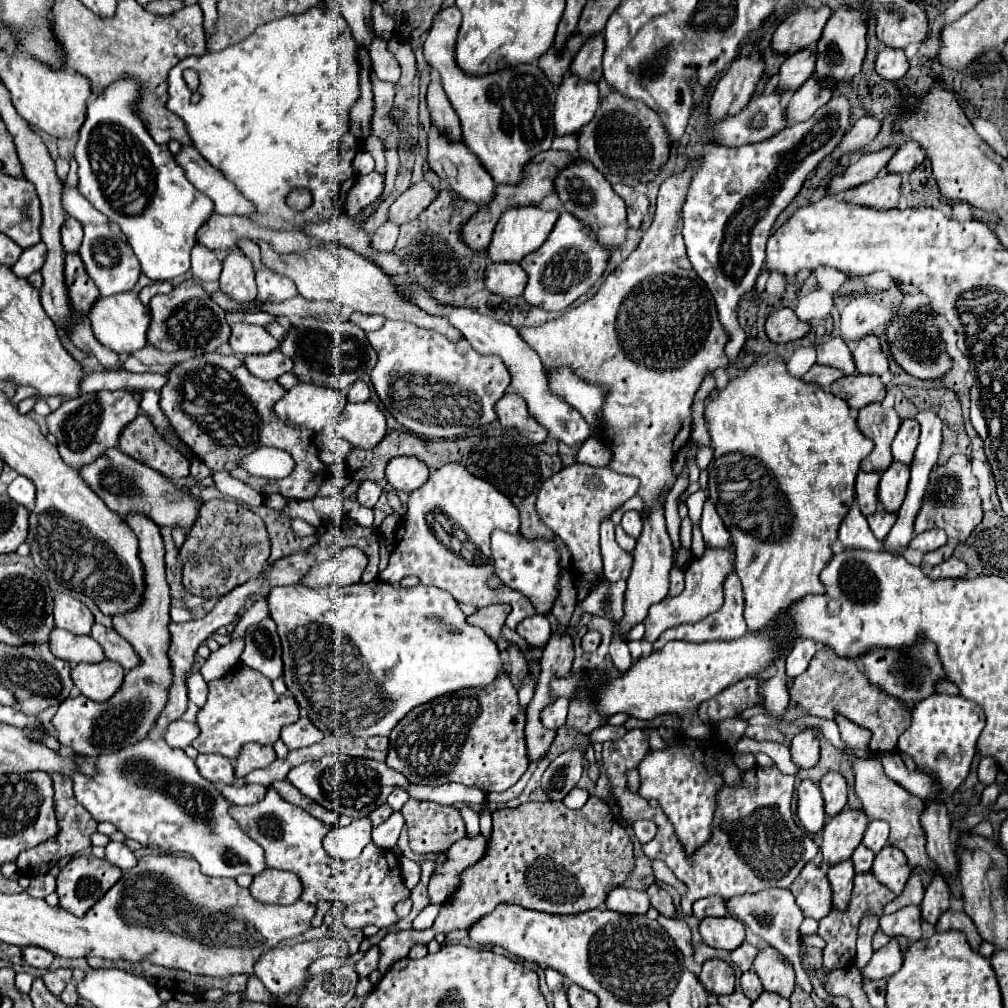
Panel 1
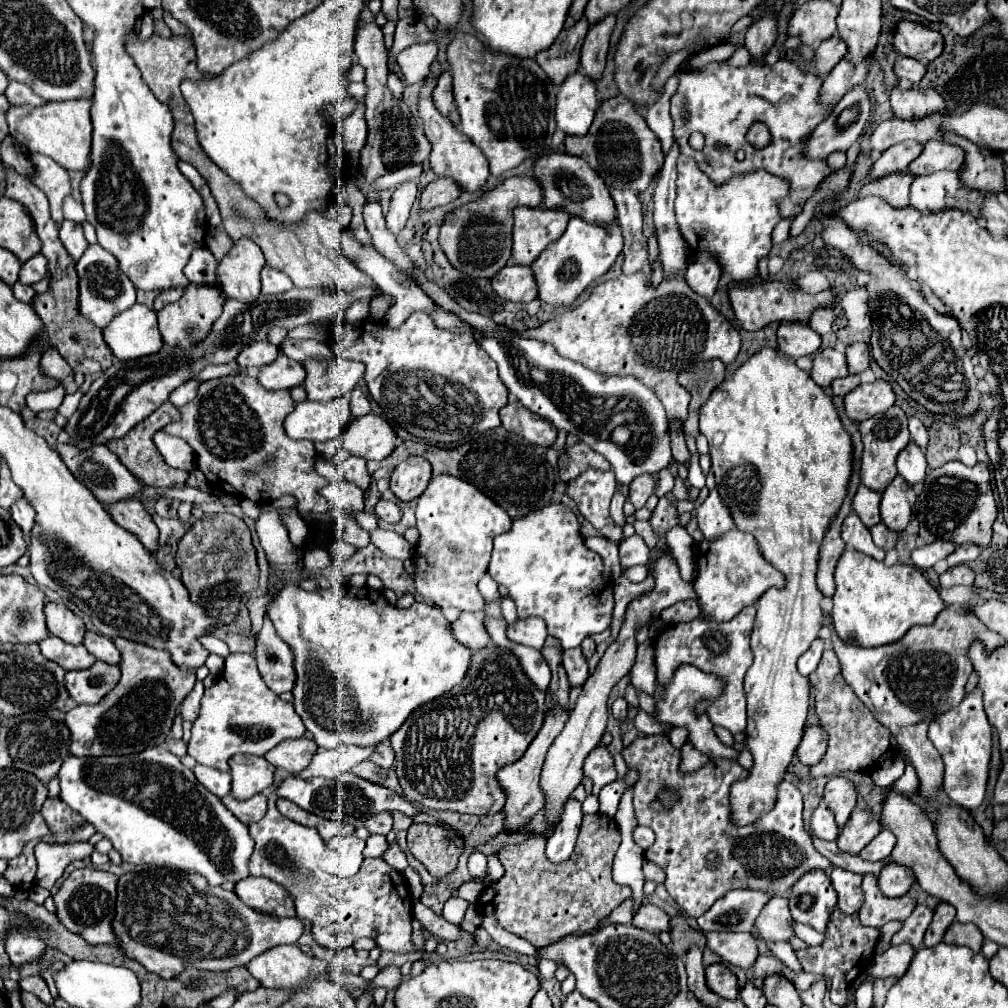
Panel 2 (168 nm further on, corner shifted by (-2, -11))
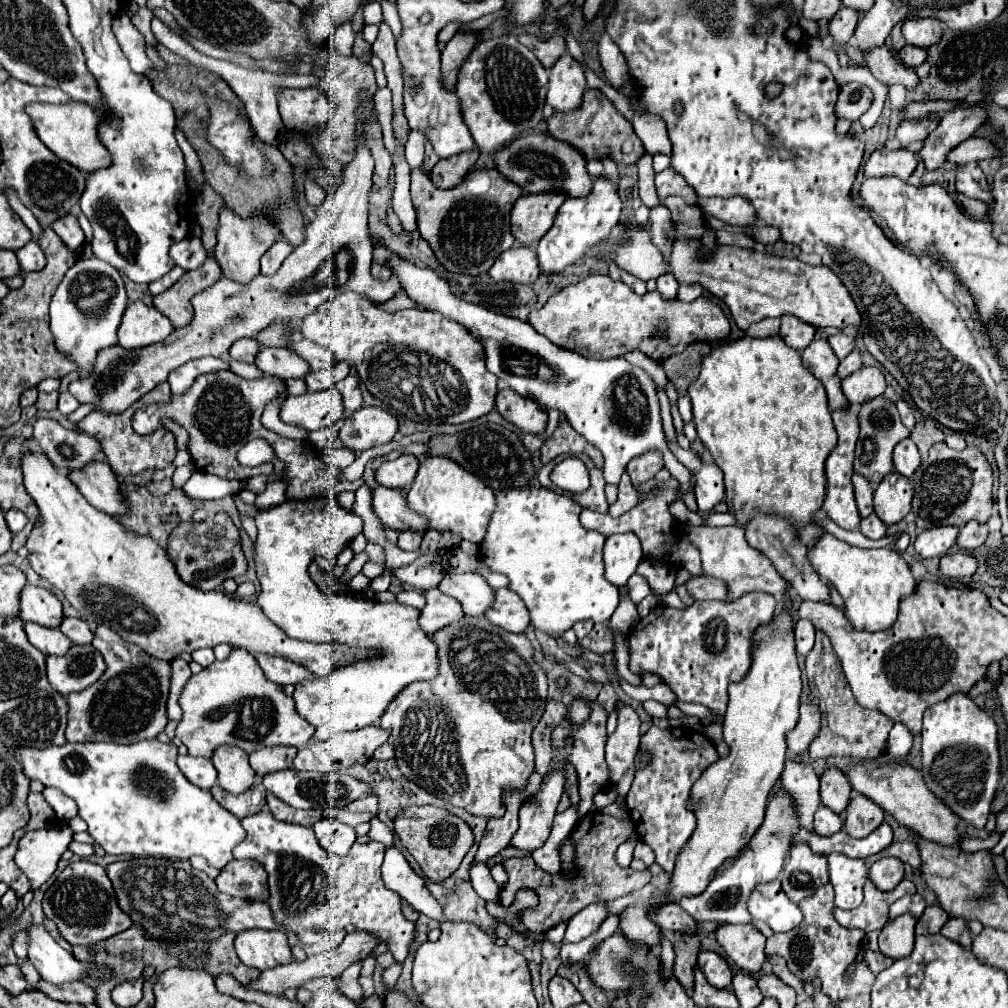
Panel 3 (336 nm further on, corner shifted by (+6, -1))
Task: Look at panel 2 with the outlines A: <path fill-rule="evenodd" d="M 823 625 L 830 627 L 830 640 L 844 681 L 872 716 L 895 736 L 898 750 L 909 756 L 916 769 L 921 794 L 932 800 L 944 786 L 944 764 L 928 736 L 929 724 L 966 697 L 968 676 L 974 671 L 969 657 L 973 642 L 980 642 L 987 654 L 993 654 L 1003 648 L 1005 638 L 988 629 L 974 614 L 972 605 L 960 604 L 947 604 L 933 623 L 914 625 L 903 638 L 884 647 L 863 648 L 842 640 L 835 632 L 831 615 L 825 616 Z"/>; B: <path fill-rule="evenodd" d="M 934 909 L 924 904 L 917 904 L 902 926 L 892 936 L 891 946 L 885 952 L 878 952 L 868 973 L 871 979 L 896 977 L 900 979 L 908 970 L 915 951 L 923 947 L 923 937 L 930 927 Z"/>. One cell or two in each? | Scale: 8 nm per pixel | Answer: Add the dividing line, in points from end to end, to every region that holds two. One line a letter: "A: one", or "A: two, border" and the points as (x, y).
A: one
B: two, border (891, 945), (906, 941), (914, 951)

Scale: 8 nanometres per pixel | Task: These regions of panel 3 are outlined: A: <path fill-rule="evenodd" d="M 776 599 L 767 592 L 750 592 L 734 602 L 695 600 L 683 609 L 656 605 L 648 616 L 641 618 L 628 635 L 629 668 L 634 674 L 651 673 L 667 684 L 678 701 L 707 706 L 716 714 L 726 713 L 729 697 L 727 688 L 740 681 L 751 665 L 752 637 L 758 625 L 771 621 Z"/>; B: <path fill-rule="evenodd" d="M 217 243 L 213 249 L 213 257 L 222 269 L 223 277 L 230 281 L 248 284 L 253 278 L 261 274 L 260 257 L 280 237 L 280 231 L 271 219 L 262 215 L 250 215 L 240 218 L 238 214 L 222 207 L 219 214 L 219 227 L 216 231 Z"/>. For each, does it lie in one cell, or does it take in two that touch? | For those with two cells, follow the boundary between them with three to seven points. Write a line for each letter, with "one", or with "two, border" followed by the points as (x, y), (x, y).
A: one
B: one

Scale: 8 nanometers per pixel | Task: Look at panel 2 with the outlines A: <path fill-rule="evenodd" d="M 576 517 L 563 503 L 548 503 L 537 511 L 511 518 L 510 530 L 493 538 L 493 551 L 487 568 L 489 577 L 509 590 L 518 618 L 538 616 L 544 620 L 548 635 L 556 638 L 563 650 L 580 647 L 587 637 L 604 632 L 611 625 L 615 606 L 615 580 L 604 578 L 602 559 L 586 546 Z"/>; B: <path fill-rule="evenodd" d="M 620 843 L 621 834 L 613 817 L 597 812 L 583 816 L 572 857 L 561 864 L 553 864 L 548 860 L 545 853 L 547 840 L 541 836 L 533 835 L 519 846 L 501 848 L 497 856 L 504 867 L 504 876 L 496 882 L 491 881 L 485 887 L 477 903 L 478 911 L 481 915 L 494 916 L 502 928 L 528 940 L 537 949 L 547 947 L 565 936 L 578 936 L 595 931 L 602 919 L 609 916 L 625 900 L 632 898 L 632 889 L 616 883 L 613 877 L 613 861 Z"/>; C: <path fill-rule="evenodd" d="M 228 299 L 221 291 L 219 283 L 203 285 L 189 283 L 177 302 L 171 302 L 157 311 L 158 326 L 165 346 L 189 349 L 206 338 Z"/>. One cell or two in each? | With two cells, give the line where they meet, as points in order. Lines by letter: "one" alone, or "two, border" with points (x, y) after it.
A: one
B: one
C: one

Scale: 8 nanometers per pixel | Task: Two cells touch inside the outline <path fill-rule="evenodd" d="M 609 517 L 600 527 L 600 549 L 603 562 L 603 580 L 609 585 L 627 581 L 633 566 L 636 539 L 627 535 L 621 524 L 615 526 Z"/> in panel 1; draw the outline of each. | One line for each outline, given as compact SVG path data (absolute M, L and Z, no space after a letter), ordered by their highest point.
M609 517L602 520L600 527L600 549L603 562L603 580L609 585L627 581L633 566L633 554L621 549L616 543L615 525Z
M621 524L615 526L615 538L616 543L618 543L621 549L633 554L633 549L636 545L636 539L630 537L630 535L627 535L626 532L624 532L624 529L622 529Z

